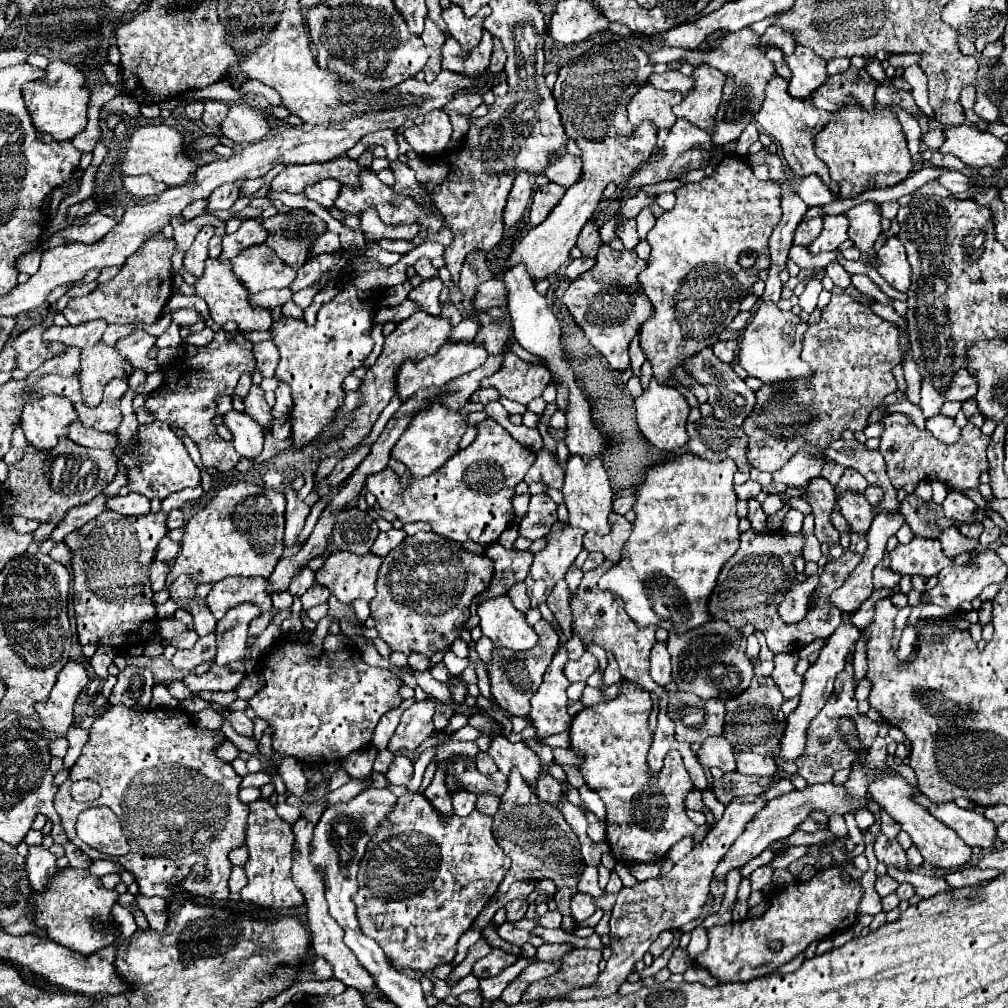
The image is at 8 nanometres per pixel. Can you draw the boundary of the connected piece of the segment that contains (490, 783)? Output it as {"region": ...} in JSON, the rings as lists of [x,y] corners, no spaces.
{"region":[[[469,759],[451,761],[445,771],[445,783],[447,783],[449,793],[455,793],[457,789],[463,787],[475,795],[491,793],[491,795],[501,797],[503,791],[507,789],[507,777],[503,773],[483,775],[477,771],[475,763]]]}

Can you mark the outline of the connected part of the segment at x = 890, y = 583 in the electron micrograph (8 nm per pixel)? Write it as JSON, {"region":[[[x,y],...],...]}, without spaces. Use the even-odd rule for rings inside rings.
{"region":[[[885,553],[885,557],[883,557],[883,561],[881,561],[881,565],[877,565],[877,569],[873,571],[873,579],[875,579],[875,589],[895,589],[897,585],[899,585],[899,581],[901,581],[901,577],[899,577],[899,573],[895,573],[895,571],[891,571],[889,569],[889,561],[887,561],[887,553]]]}

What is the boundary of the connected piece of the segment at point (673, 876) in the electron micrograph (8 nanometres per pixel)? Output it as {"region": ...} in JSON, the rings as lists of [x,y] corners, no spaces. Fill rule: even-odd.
{"region":[[[755,795],[735,797],[725,807],[723,819],[705,835],[703,841],[695,843],[693,851],[689,855],[685,855],[679,863],[675,863],[673,869],[665,877],[647,879],[643,883],[637,883],[635,887],[623,887],[617,893],[617,903],[615,903],[613,915],[611,915],[611,933],[609,935],[611,935],[613,955],[607,961],[607,967],[603,969],[603,973],[599,973],[599,977],[593,985],[573,989],[571,993],[561,995],[559,999],[579,1001],[579,999],[615,995],[619,991],[621,983],[627,981],[627,975],[633,969],[635,961],[643,959],[651,941],[655,941],[655,937],[659,937],[659,933],[663,933],[667,929],[673,931],[673,929],[679,929],[683,925],[695,921],[701,915],[701,909],[705,907],[705,903],[709,899],[709,881],[713,877],[715,865],[719,865],[719,861],[725,857],[727,849],[731,849],[733,841],[739,837],[739,833],[743,833],[747,821],[751,821],[755,817],[755,813],[759,813],[759,809],[763,809],[763,805],[765,805],[763,797],[755,797]]]}

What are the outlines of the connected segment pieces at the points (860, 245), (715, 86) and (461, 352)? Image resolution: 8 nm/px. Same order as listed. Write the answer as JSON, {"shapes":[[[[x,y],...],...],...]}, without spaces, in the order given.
{"shapes":[[[[861,203],[855,205],[853,209],[845,211],[845,217],[849,219],[849,239],[853,241],[853,245],[859,249],[861,255],[867,255],[869,261],[867,265],[871,265],[875,269],[875,265],[879,261],[875,261],[875,241],[881,235],[881,211],[877,203]]],[[[709,65],[695,67],[695,85],[683,101],[673,107],[673,113],[679,119],[687,119],[703,131],[715,131],[715,113],[721,101],[721,89],[725,85],[723,73]]],[[[447,343],[447,345],[443,345],[443,349],[439,349],[439,353],[431,355],[431,357],[425,357],[419,361],[405,361],[397,373],[397,397],[401,403],[405,403],[419,389],[427,389],[431,385],[445,385],[451,379],[481,367],[485,363],[485,359],[487,359],[487,351],[483,347],[477,347],[473,343]]]]}

